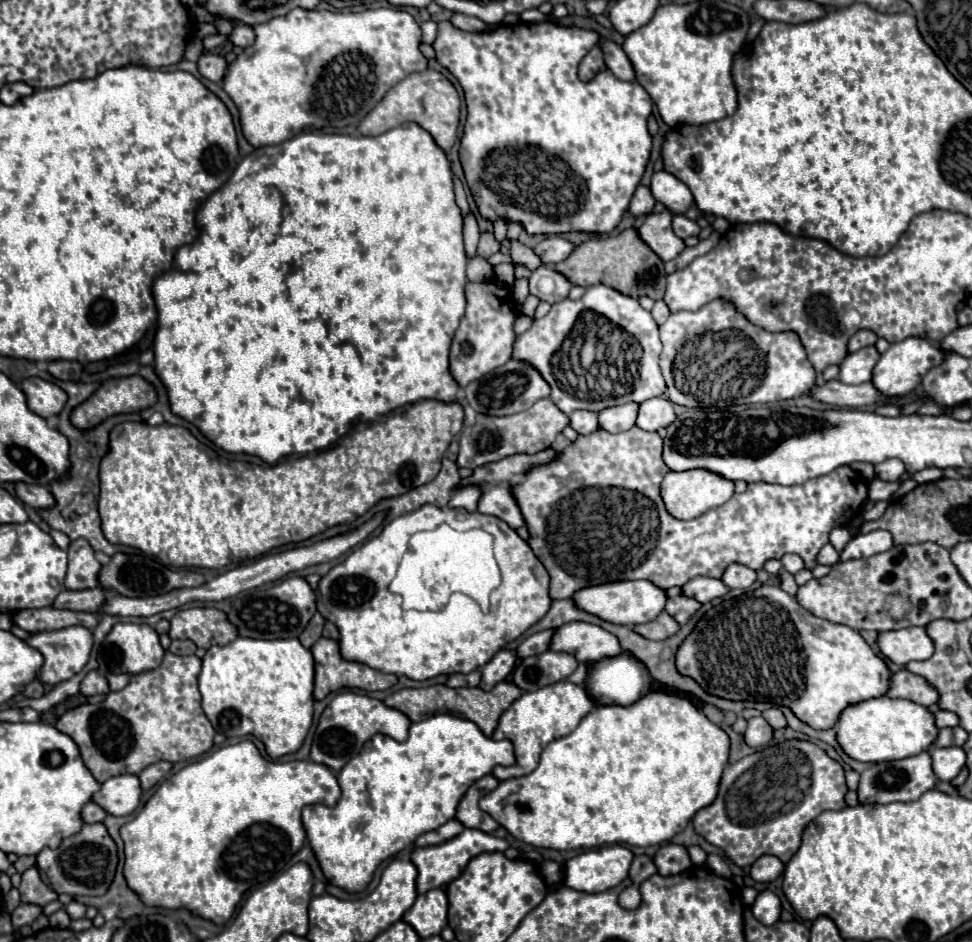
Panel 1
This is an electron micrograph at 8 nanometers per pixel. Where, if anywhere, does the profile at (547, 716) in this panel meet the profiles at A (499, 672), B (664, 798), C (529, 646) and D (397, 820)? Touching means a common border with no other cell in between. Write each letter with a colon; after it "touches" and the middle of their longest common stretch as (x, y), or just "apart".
A: apart
B: touches (547, 745)
C: apart
D: touches (513, 752)

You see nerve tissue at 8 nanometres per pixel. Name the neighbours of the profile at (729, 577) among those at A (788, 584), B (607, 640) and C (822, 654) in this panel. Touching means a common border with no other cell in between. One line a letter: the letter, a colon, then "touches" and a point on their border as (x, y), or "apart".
A: apart
B: apart
C: touches (748, 589)

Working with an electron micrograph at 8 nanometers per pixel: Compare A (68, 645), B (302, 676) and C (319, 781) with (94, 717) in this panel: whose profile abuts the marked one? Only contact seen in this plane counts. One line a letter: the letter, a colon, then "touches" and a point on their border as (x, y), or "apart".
A: apart
B: touches (200, 699)
C: touches (205, 754)

